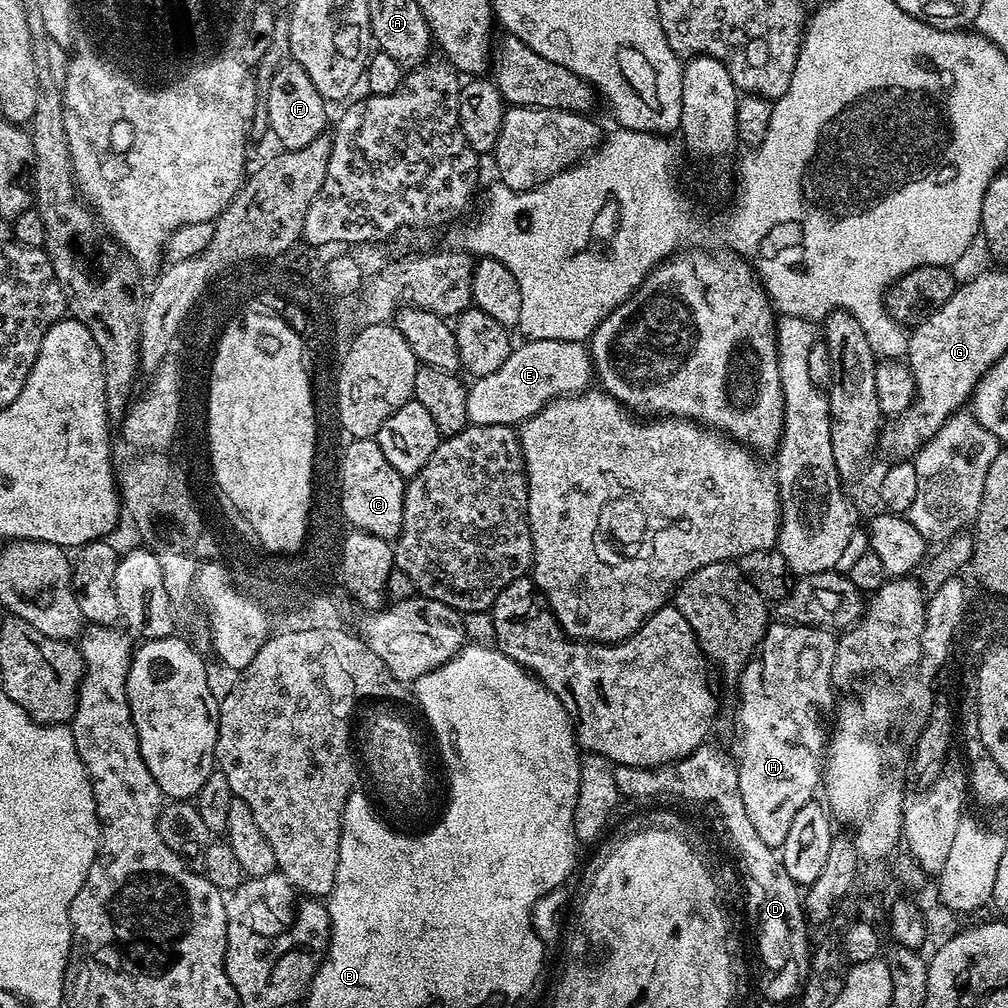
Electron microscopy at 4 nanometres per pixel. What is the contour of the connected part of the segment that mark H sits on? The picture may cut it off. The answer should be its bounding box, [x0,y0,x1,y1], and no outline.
[730,622,835,849]

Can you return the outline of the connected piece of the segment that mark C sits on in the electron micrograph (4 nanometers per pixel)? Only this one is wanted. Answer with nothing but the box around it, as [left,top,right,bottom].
[338,439,405,542]

